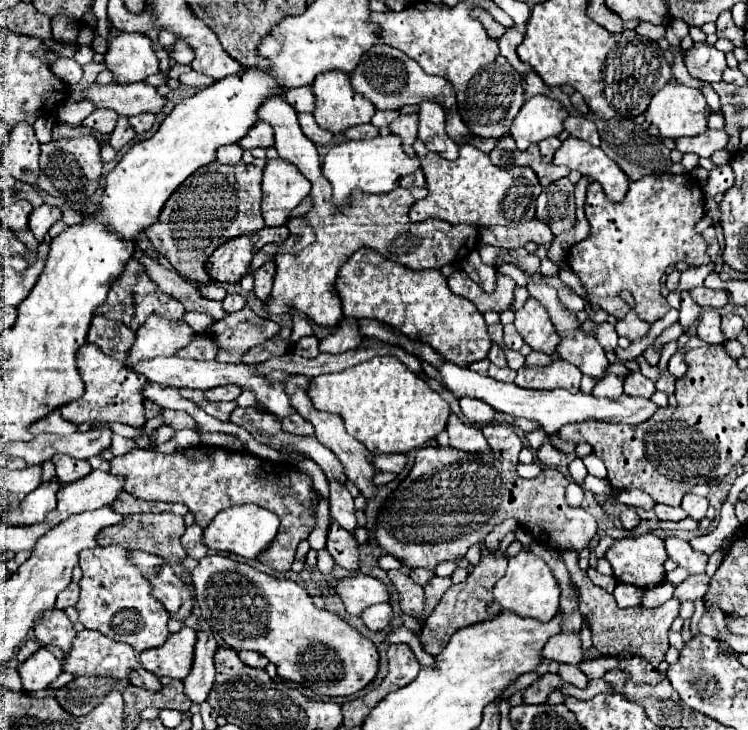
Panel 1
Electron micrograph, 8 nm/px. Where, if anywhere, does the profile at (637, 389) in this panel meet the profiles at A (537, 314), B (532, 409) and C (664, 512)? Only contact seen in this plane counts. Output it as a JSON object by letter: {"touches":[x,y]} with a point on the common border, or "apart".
{"A":"apart","B":{"touches":[637,396]},"C":"apart"}

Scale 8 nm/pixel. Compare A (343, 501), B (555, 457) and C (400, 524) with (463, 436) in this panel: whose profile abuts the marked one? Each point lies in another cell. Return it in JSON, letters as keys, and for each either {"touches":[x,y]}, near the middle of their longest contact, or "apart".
{"A":"apart","B":"apart","C":{"touches":[468,451]}}

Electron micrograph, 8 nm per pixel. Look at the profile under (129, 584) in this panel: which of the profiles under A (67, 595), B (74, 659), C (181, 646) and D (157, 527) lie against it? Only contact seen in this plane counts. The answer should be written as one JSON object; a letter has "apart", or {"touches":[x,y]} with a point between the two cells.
{"A":{"touches":[79,594]},"B":{"touches":[113,639]},"C":{"touches":[157,646]},"D":{"touches":[112,545]}}

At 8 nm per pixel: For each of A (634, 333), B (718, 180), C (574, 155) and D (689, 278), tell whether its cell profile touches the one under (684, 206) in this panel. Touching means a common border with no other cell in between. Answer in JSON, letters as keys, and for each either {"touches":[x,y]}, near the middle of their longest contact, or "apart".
{"A":{"touches":[637,315]},"B":{"touches":[702,191]},"C":{"touches":[605,192]},"D":{"touches":[701,265]}}

